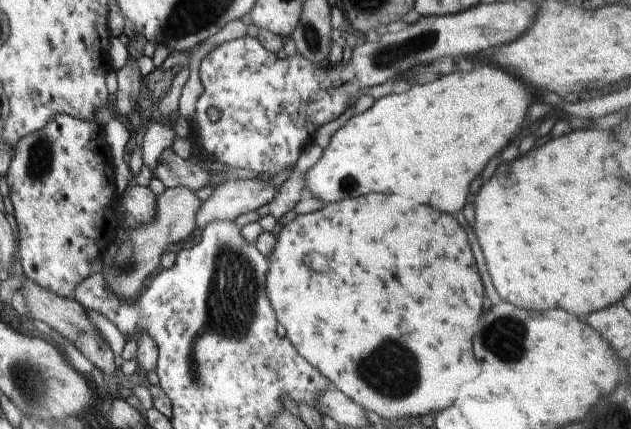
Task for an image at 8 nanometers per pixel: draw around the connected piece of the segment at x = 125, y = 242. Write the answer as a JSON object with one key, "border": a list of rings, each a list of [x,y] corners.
{"border":[[[188,187],[167,188],[156,197],[156,216],[153,223],[138,224],[137,229],[126,229],[121,232],[122,243],[108,253],[102,270],[102,276],[116,296],[129,301],[137,297],[145,279],[159,267],[161,256],[165,253],[167,245],[194,233],[198,226],[196,215],[201,204],[202,201],[197,193]]]}

